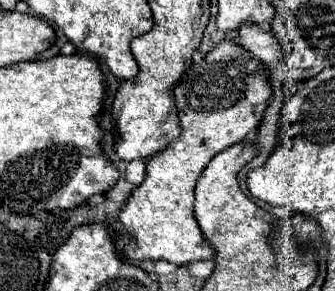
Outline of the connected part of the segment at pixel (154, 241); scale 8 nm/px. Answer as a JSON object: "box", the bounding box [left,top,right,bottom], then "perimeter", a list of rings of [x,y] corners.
{"box":[119,40,271,264],"perimeter":[[[221,40],[217,46],[213,46],[205,54],[205,62],[201,70],[193,76],[185,76],[175,86],[175,104],[179,108],[179,122],[181,122],[181,134],[173,142],[169,142],[161,152],[157,152],[147,162],[147,176],[141,186],[133,190],[127,204],[123,206],[119,220],[125,224],[125,228],[131,234],[131,242],[125,246],[125,256],[129,260],[167,260],[175,264],[189,264],[195,260],[207,260],[215,256],[215,250],[209,242],[205,242],[205,236],[195,222],[193,214],[193,190],[199,174],[205,170],[209,160],[219,154],[221,150],[229,148],[231,144],[241,142],[247,132],[259,126],[263,112],[267,108],[271,92],[269,78],[263,74],[265,66],[257,58],[253,58],[243,46],[237,46],[233,40]]]}

